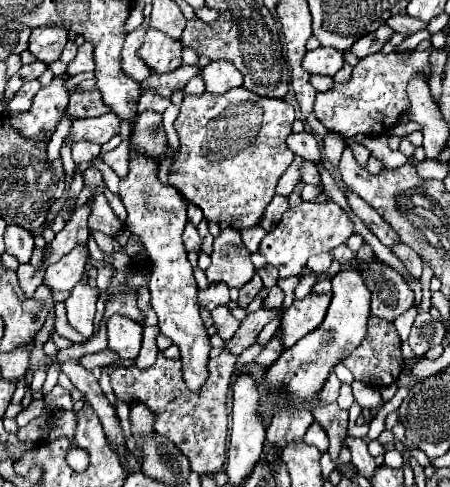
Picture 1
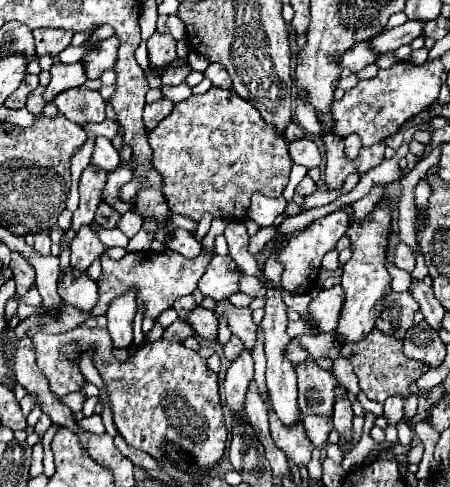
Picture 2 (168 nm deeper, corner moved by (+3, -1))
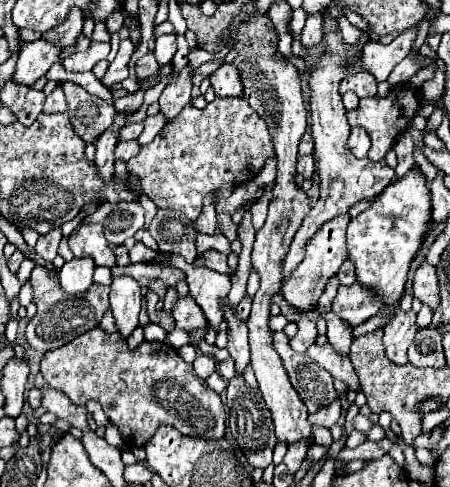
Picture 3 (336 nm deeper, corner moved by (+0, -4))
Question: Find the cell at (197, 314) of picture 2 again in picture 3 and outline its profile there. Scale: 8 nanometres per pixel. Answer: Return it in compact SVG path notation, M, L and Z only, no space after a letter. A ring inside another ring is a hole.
M190 296L180 298L176 302L172 316L176 320L176 328L180 328L180 330L200 330L208 324L206 316L202 314L202 308Z

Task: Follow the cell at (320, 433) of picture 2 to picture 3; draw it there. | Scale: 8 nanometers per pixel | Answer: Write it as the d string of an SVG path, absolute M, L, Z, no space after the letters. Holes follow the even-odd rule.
M334 400L330 406L324 406L320 408L318 412L310 414L308 416L308 422L312 426L324 426L324 428L332 428L334 424L338 424L338 418L342 416L342 410L340 410L340 400Z

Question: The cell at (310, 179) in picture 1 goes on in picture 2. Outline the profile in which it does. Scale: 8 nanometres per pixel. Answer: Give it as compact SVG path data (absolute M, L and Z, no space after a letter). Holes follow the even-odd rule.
M386 259L385 264L392 278L391 287L393 291L398 293L408 291L411 283L411 275L406 271L403 271L398 267L396 267L388 259Z

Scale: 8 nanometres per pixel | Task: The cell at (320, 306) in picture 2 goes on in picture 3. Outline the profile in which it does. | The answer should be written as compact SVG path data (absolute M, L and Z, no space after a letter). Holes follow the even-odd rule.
M354 282L352 286L340 286L338 294L332 302L334 314L340 316L344 322L348 322L348 326L358 326L364 320L368 320L370 316L380 312L380 302L376 302L376 298L372 298L372 294L368 294L368 290L364 290L364 286L360 286L358 282Z

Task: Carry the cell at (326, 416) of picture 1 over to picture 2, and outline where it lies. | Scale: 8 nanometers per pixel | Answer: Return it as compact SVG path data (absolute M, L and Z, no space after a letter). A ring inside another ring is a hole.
M315 363L295 367L299 387L299 407L303 415L329 415L335 403L335 377Z

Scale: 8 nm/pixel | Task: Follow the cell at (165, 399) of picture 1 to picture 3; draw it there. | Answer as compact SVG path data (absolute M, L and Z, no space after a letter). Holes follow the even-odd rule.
M94 328L74 338L72 342L46 352L40 364L40 372L44 380L52 388L62 390L72 404L86 404L88 400L98 400L108 420L120 430L128 446L142 448L154 436L160 424L174 426L176 430L192 438L216 440L224 436L228 414L224 412L220 396L212 388L208 388L206 380L202 380L194 372L192 364L184 362L168 342L142 342L138 348L130 350L126 346L126 340L120 340L118 334L106 334L102 328Z

